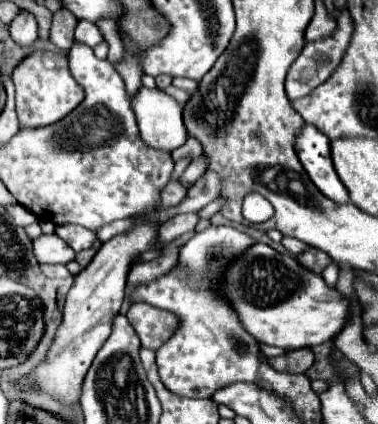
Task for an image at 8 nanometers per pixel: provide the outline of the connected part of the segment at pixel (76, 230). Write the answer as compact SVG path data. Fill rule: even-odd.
M59 225L55 227L57 235L61 235L75 253L83 251L83 249L97 249L101 243L97 241L97 237L93 235L93 231L81 227L81 225Z

